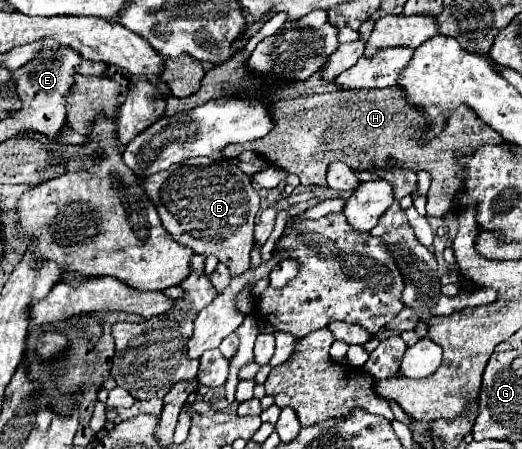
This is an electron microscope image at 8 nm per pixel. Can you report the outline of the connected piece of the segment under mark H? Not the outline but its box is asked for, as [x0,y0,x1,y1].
[165,47,503,217]

